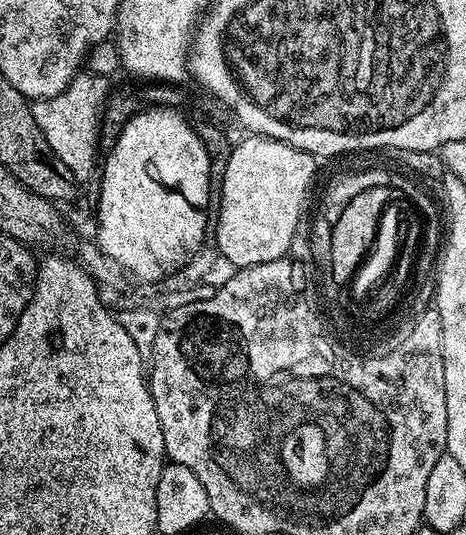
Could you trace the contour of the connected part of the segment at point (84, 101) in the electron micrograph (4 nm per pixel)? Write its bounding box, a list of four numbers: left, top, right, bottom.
[32,73,110,180]

